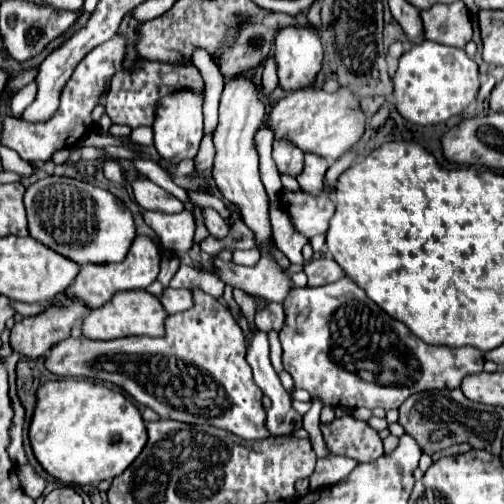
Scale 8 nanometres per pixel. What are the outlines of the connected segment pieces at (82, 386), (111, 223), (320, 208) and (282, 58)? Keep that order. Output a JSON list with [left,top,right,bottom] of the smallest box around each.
[[30,378,146,484],[24,176,136,266],[280,186,334,238],[274,26,322,92]]

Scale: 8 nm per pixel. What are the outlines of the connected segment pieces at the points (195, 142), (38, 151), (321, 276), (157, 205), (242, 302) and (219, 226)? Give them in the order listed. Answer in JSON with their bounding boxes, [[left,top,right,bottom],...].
[[154,90,202,166],[2,34,126,162],[304,258,346,286],[132,180,184,214],[233,288,256,328],[200,206,228,236]]

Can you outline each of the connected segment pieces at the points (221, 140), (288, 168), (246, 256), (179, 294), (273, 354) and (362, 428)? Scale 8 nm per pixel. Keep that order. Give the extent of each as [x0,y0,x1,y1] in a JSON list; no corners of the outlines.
[[212,76,290,268],[272,140,304,178],[232,248,260,266],[160,288,194,314],[268,332,284,372],[320,416,384,462]]

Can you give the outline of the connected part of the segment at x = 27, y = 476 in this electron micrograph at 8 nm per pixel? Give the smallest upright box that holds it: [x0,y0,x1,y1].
[18,464,46,500]

